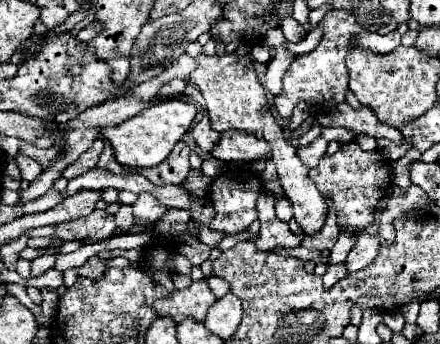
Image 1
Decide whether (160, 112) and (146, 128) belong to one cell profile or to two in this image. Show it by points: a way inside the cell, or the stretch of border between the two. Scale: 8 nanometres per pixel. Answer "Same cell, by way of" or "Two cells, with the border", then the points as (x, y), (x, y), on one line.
Same cell, by way of (153, 118)

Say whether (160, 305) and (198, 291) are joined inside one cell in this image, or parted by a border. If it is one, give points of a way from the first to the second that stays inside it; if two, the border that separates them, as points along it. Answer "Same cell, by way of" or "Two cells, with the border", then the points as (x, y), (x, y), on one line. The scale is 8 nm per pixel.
Same cell, by way of (179, 303)

